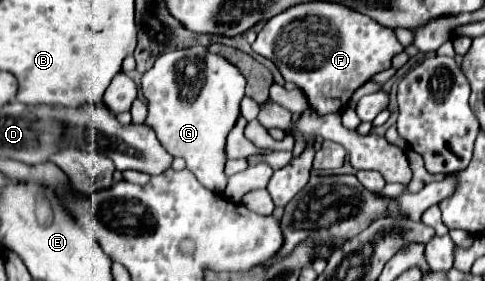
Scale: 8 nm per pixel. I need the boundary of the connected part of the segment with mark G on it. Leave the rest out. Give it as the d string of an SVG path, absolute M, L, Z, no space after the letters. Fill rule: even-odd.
M186 48L166 52L156 60L154 68L144 74L142 92L148 100L146 124L156 130L158 140L172 156L182 156L186 160L186 166L190 168L190 172L194 172L200 184L204 184L212 192L222 192L226 186L224 144L228 132L240 116L240 100L244 96L246 82L232 62L228 62L220 54L204 50L206 48ZM196 56L204 58L200 92L180 92L178 64L184 64L184 58Z

